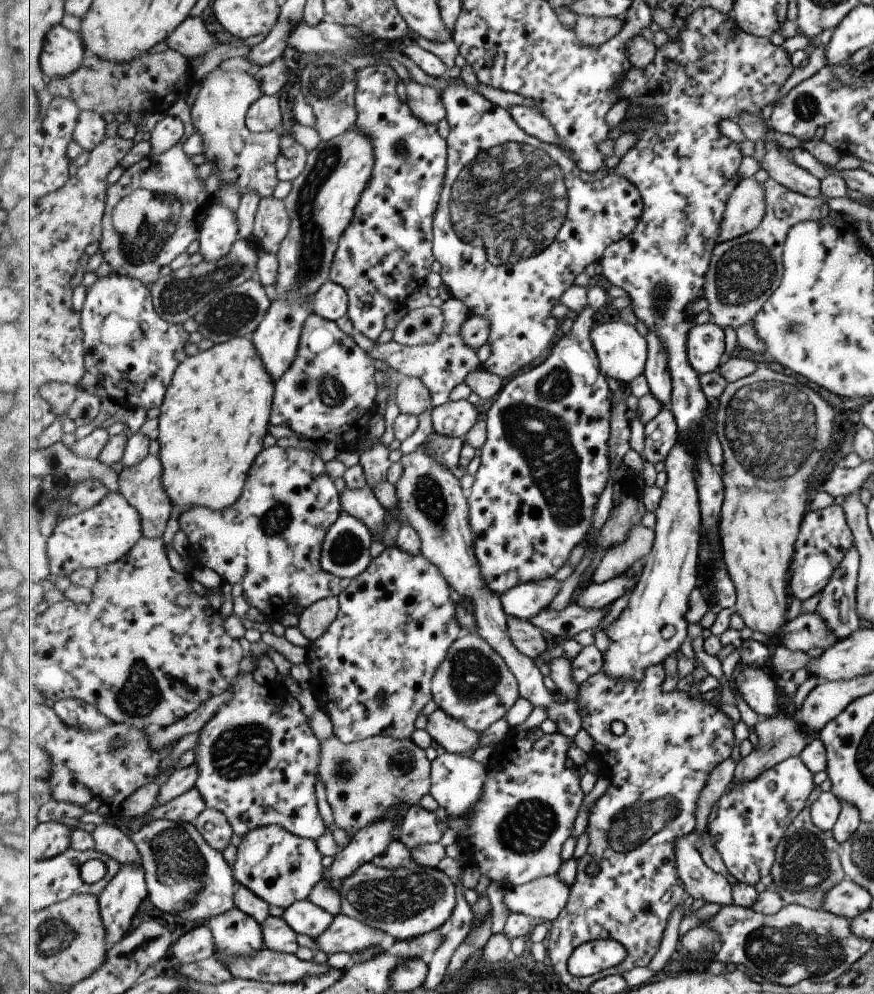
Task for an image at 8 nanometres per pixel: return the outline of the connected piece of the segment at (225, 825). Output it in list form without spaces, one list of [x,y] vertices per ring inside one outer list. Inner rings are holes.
[[[207,807],[194,822],[205,840],[218,851],[225,850],[231,844],[234,828],[223,812]]]

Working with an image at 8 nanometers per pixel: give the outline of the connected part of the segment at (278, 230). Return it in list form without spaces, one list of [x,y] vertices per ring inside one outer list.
[[[262,198],[254,224],[254,243],[260,251],[277,256],[281,243],[287,238],[291,216],[284,199]]]

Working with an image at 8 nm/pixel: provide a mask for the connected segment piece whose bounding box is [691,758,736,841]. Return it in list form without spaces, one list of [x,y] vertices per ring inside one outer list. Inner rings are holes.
[[[727,758],[725,762],[721,762],[721,764],[711,772],[711,776],[709,776],[709,780],[707,780],[707,786],[703,788],[703,792],[701,792],[701,796],[699,796],[699,802],[697,802],[697,812],[695,812],[697,826],[695,826],[695,830],[693,830],[691,836],[693,841],[702,837],[704,831],[707,830],[707,820],[713,804],[719,800],[727,786],[731,783],[735,768],[736,764],[730,758]]]

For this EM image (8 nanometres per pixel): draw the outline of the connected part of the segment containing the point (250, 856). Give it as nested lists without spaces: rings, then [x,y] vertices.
[[[269,825],[241,838],[234,876],[239,884],[250,888],[270,905],[287,910],[296,902],[308,899],[315,886],[325,880],[321,860],[323,854],[316,840],[300,837],[282,826]]]

